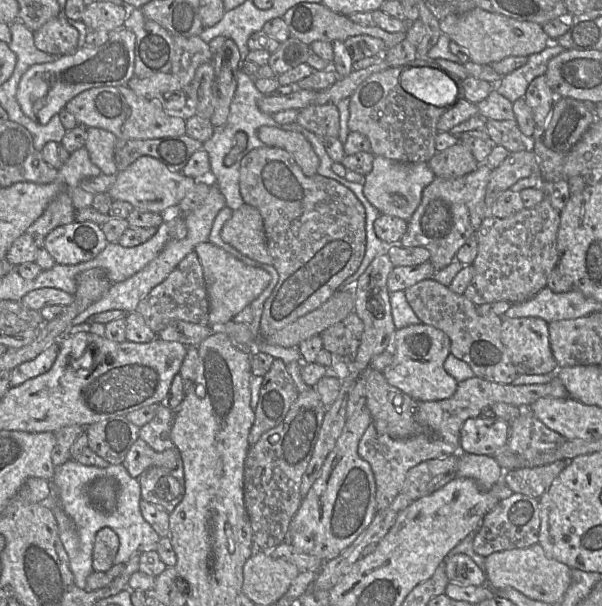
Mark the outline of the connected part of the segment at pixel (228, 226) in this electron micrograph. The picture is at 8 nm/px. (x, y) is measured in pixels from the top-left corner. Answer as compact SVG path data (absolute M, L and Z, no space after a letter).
M244 203L234 210L222 228L221 238L248 258L261 264L273 265L267 249L263 218L255 207Z

